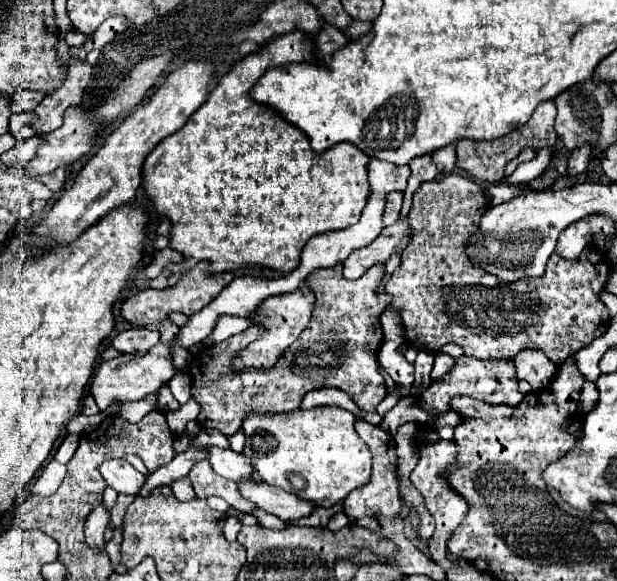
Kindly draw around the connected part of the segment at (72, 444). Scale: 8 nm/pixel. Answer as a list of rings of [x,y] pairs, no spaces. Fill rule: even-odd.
[[[68,434],[68,436],[62,440],[62,444],[60,444],[60,448],[58,448],[58,452],[56,452],[54,458],[56,458],[58,462],[66,464],[66,462],[74,456],[74,452],[76,452],[76,448],[78,448],[78,440],[80,440],[80,436]]]

